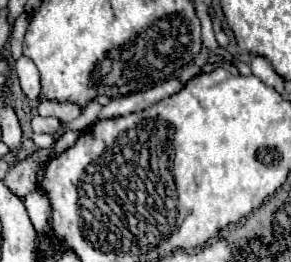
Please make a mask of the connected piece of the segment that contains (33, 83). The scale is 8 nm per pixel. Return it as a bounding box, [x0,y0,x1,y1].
[16,57,40,99]

